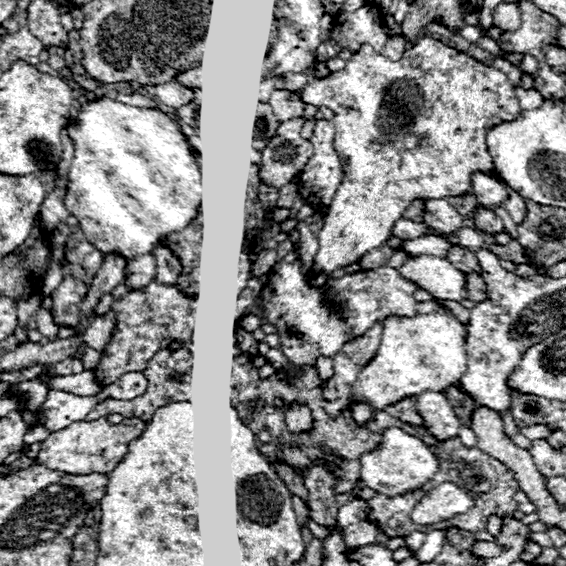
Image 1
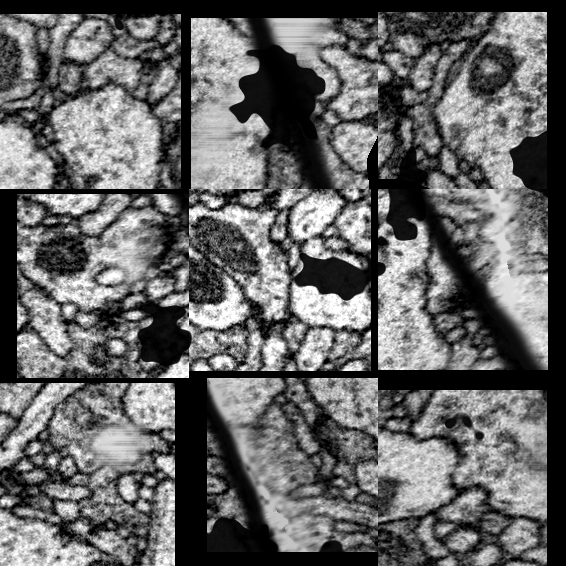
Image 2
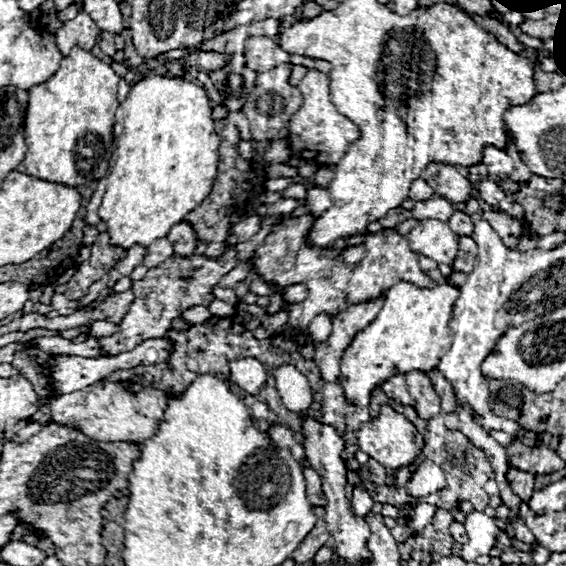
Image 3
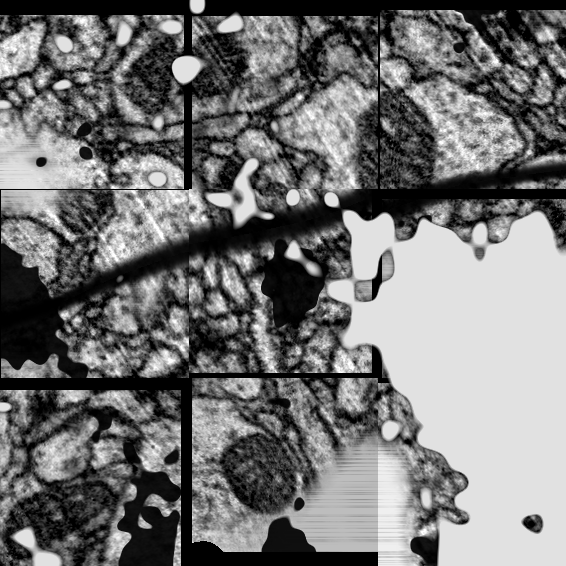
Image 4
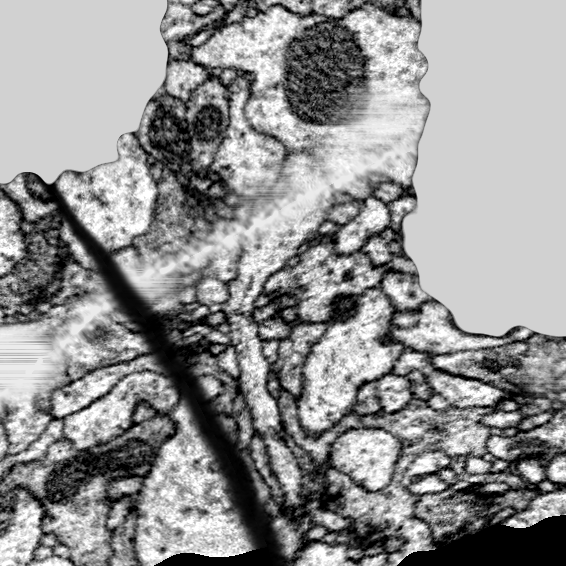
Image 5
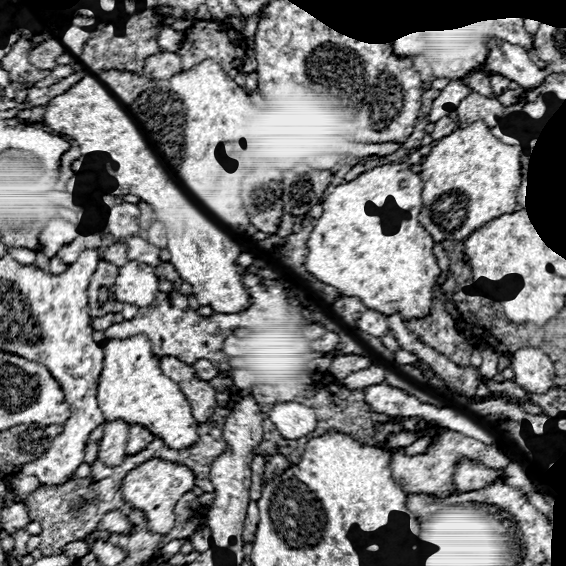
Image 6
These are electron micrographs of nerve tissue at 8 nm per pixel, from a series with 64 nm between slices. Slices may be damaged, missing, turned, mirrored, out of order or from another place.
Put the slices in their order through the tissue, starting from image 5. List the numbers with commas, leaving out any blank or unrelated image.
5, 4, 6, 3, 1, 2

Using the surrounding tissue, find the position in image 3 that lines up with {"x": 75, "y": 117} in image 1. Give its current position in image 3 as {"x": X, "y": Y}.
{"x": 121, "y": 105}

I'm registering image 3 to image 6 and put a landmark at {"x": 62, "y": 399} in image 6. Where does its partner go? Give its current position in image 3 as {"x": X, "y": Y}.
{"x": 482, "y": 354}

